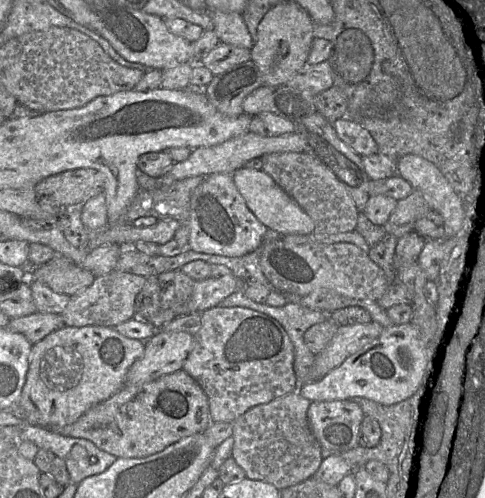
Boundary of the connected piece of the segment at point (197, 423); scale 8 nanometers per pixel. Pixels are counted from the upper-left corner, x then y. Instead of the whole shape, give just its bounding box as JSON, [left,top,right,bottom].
[49,369,212,458]

